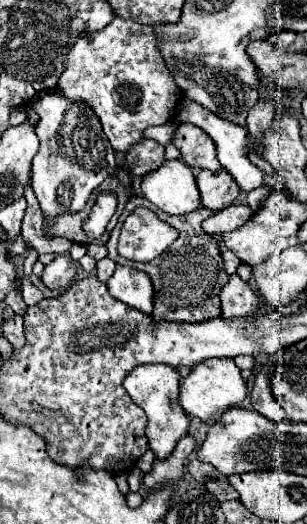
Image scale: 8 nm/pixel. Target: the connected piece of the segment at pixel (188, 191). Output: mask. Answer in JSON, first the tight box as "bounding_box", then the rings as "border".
{"bounding_box":[142,160,200,214],"border":[[[166,160],[142,178],[142,194],[166,214],[188,214],[200,208],[196,178],[182,160]]]}

